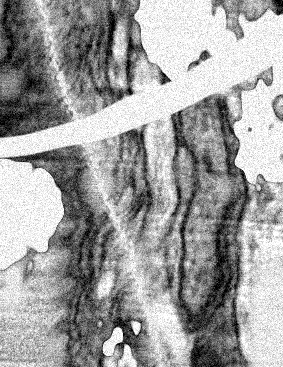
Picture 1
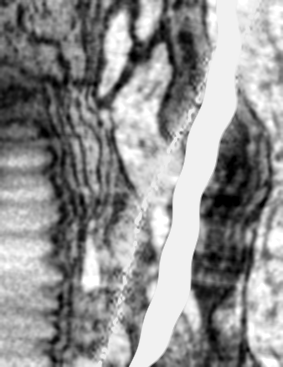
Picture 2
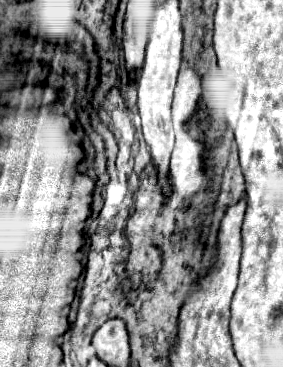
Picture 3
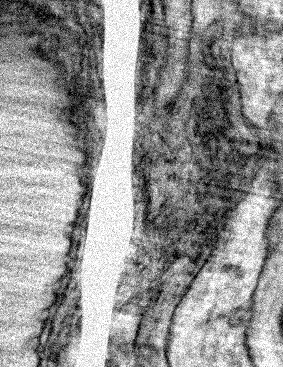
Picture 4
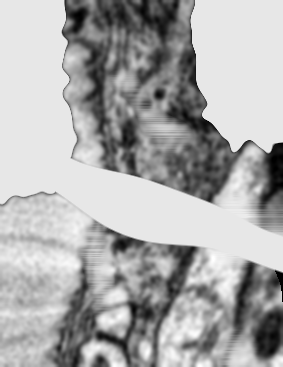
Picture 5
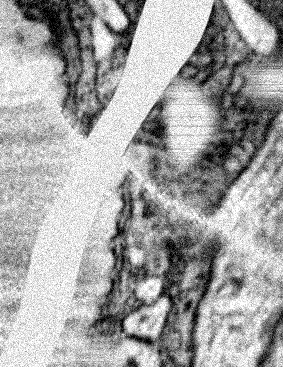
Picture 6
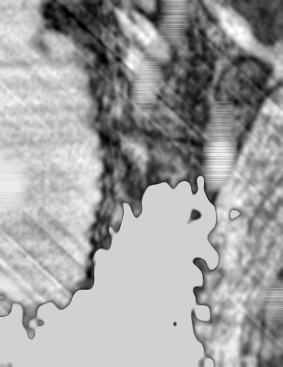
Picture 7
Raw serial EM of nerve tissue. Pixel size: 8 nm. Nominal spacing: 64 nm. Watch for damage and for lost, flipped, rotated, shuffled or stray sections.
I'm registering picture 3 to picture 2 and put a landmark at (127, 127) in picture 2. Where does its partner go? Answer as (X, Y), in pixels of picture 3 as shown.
(152, 122)

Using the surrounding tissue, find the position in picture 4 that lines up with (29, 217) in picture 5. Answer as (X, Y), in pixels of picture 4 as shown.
(17, 206)

